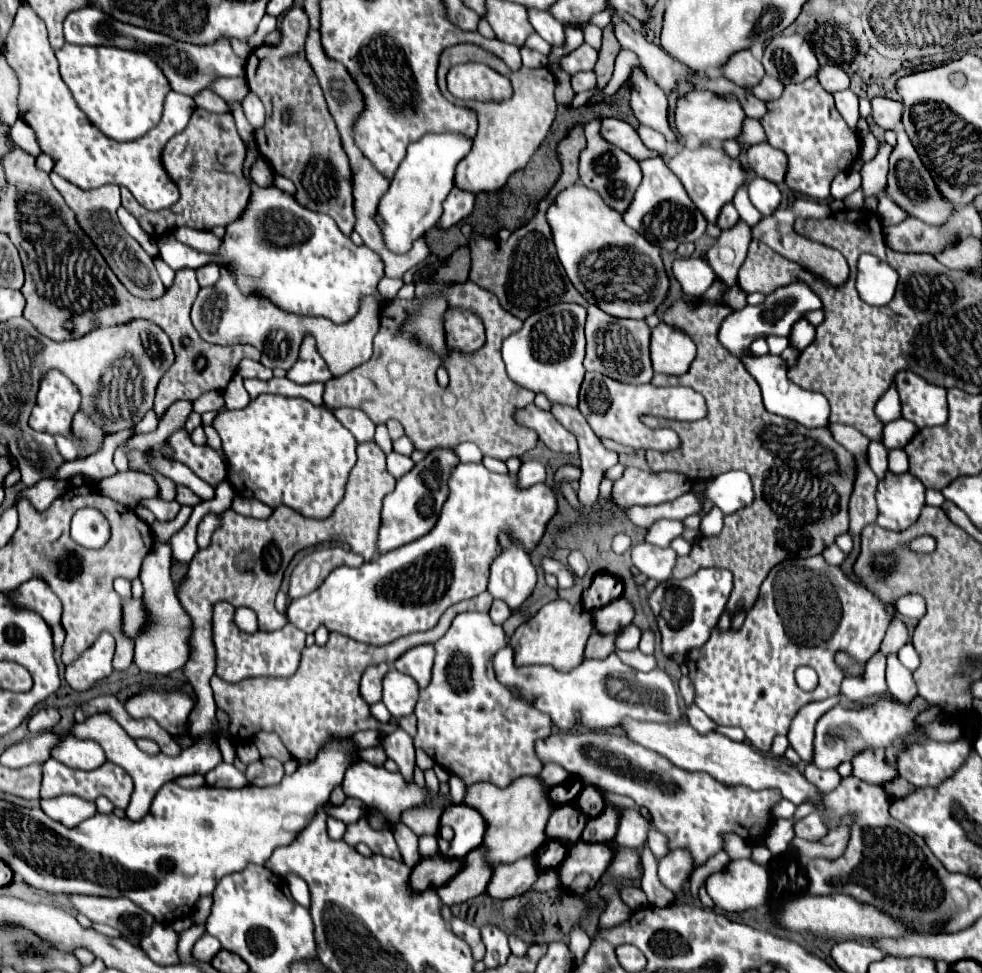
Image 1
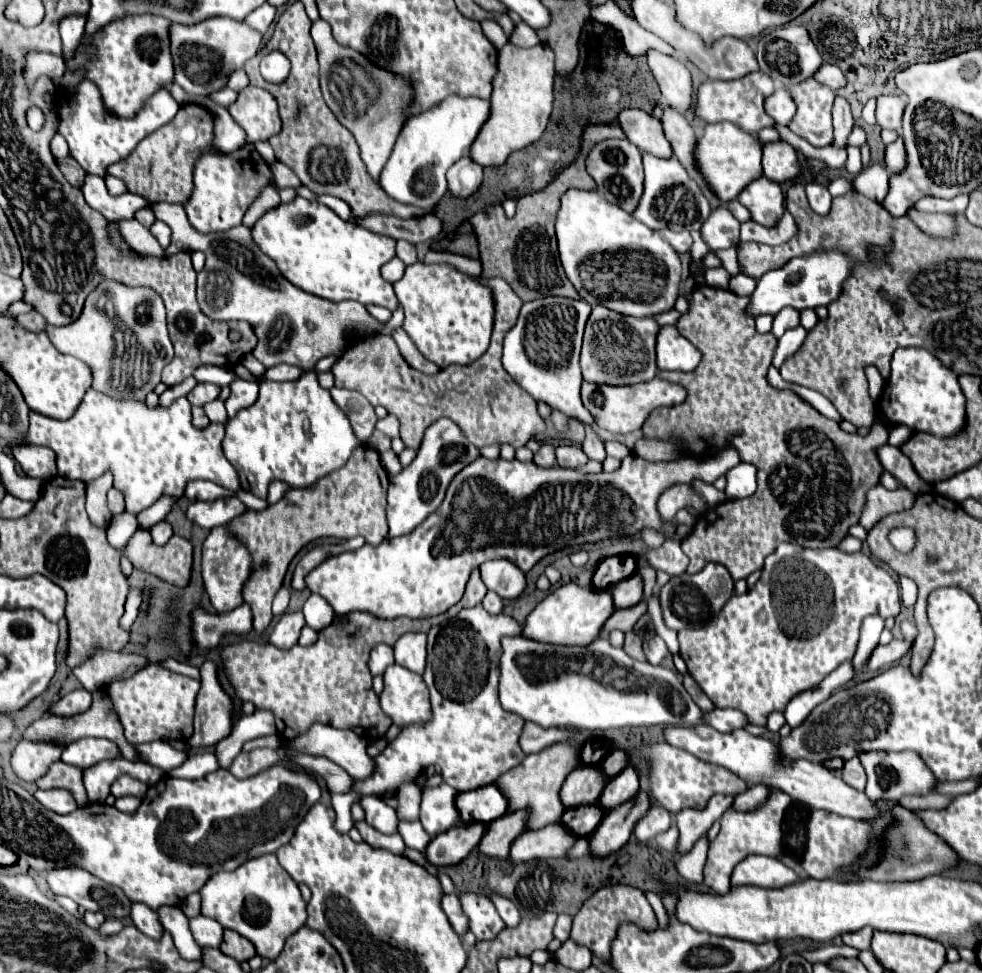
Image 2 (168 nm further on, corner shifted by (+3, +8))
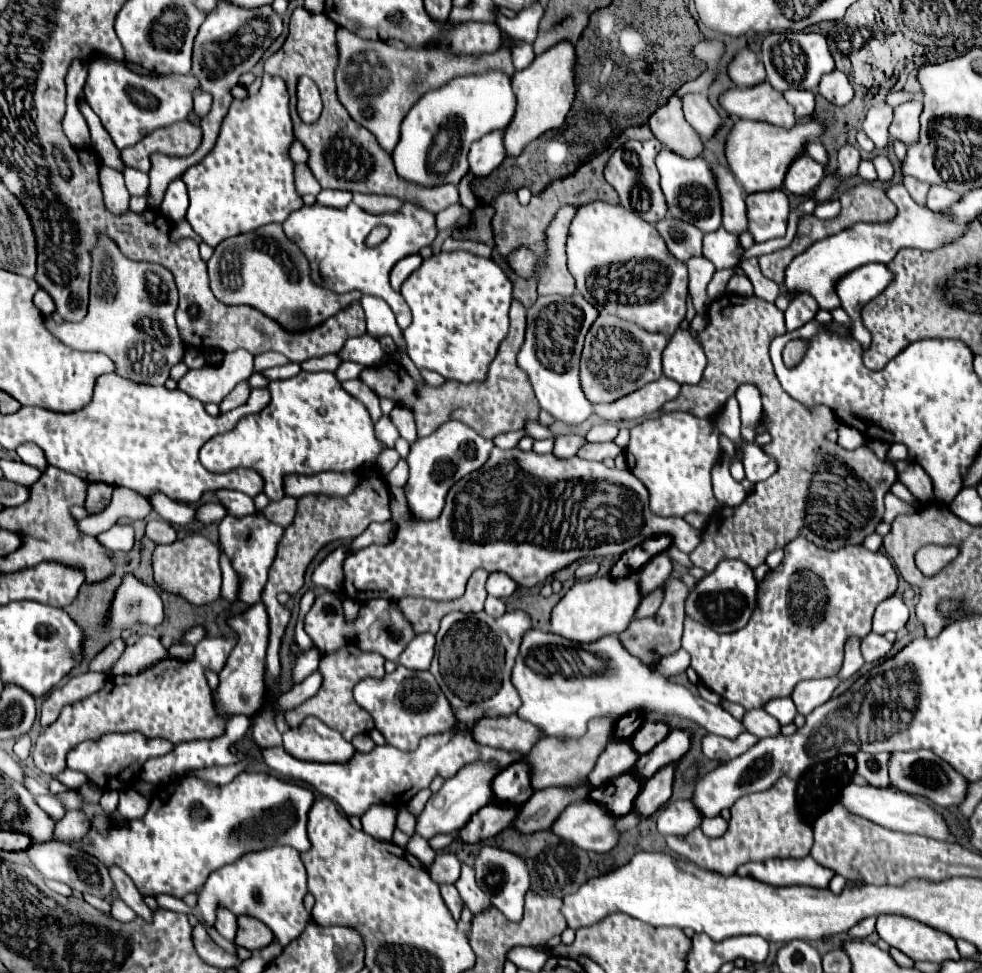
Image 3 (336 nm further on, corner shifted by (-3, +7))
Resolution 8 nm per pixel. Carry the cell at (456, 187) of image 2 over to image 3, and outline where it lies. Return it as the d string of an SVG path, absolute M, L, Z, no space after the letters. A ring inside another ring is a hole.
M506 129L490 131L486 137L474 141L474 145L470 147L470 153L468 153L470 171L472 171L476 177L486 177L486 175L490 175L490 173L504 161L504 157L506 157L504 131L506 131Z

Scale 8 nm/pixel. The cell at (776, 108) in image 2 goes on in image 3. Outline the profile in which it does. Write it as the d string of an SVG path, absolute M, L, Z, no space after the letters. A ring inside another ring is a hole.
M788 89L784 93L786 101L796 107L796 117L808 117L814 113L814 93L812 91L798 91L798 89Z

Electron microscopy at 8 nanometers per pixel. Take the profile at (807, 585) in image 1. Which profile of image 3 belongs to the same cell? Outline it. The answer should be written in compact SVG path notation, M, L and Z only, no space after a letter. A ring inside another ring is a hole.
M798 537L784 547L782 563L772 569L764 581L760 581L758 609L746 627L720 635L686 615L682 649L690 653L692 669L706 687L722 695L726 701L742 705L744 709L758 709L768 699L792 695L796 683L804 679L834 677L842 665L846 639L852 635L864 639L872 631L874 609L880 601L892 597L896 589L898 577L892 561L884 553L872 553L864 545L846 545L838 551L826 551Z

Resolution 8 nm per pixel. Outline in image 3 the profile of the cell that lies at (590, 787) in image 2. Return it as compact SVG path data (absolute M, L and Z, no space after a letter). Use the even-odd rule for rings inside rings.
M614 739L612 743L608 743L606 751L598 757L594 771L588 775L590 785L600 787L608 779L614 779L622 773L632 771L638 757L640 755L634 751L630 739Z

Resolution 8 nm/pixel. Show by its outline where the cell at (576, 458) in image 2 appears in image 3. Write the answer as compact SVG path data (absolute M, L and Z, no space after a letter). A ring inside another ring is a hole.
M610 441L610 443L586 443L578 451L578 457L588 459L588 461L604 461L606 457L616 457L620 453L622 453L622 449L614 441Z

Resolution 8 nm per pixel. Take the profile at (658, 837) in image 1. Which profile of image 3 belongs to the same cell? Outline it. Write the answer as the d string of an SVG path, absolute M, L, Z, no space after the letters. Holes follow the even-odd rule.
M780 777L770 789L762 793L750 793L736 801L730 809L731 819L728 831L722 837L710 839L702 829L690 831L686 837L668 835L668 847L680 857L706 865L708 869L718 869L718 873L734 873L738 865L748 861L764 861L774 857L806 857L812 847L812 825L808 825L796 803L796 781Z

